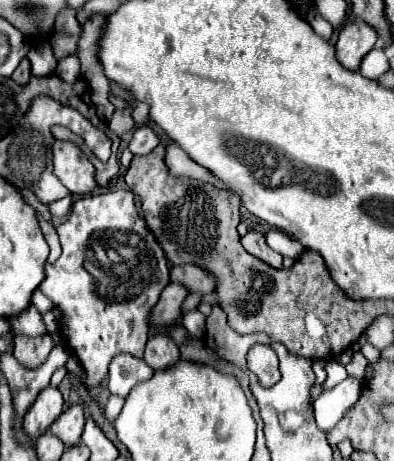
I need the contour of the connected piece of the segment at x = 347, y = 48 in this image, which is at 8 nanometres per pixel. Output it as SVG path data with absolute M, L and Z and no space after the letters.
M348 21L336 41L336 59L342 67L358 71L364 55L374 47L378 33L364 21Z

